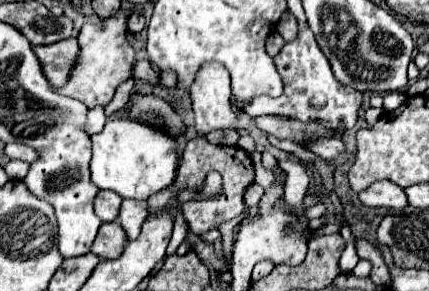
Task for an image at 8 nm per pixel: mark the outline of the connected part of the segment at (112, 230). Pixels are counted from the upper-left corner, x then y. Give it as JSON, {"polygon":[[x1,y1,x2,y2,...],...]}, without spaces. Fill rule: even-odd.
{"polygon":[[119,222,101,224,91,252,101,256,101,258,105,258,105,260,119,258,119,254,123,252,123,244,125,242,127,242,127,236,125,236,125,232,123,232]]}

